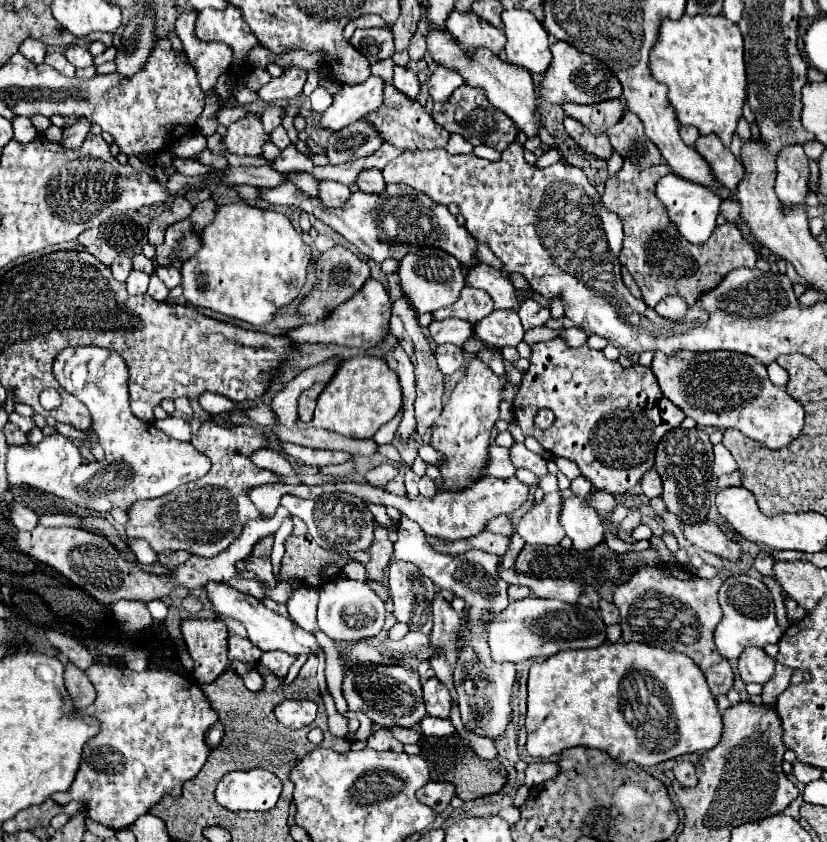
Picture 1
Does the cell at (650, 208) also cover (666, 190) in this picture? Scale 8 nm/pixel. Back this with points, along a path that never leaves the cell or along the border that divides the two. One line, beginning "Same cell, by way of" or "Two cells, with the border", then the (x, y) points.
Two cells, with the border (672, 171), (657, 182), (655, 194), (664, 206), (664, 211), (667, 211), (668, 219), (675, 226), (676, 235), (679, 235), (680, 239), (692, 244)

